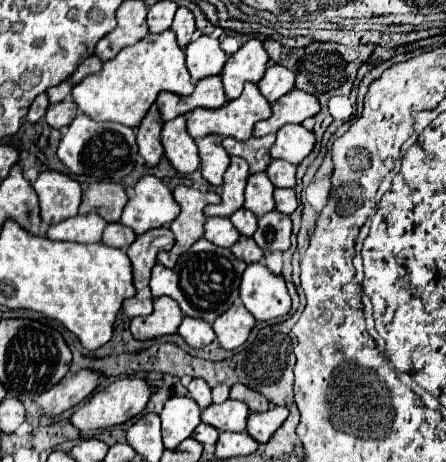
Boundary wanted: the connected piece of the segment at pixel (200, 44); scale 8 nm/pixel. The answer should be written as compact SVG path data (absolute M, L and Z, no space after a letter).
M201 35L199 39L191 41L185 47L185 55L187 55L187 69L193 81L199 81L209 75L219 75L227 61L227 55L219 47L219 41L211 35Z

